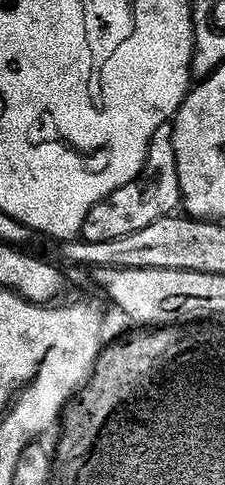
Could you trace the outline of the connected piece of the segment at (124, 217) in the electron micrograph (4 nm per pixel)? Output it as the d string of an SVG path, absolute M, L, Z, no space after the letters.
M165 124L157 127L153 131L153 139L147 142L147 158L145 163L139 166L138 175L129 183L125 183L125 187L117 187L117 191L113 191L91 208L89 215L85 215L85 223L81 225L79 237L89 243L105 243L107 239L121 239L121 235L133 235L133 231L141 231L144 227L149 227L149 223L157 223L157 219L172 216L180 205L177 155L173 151L171 125Z

